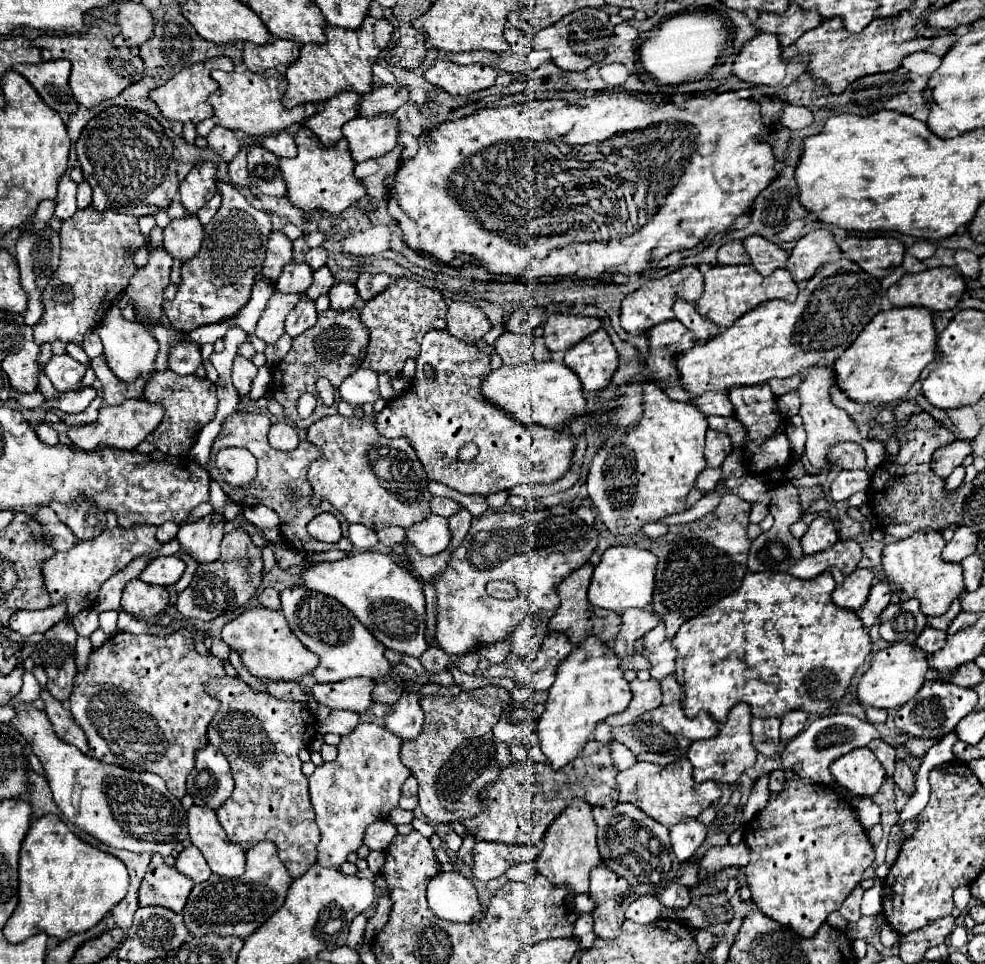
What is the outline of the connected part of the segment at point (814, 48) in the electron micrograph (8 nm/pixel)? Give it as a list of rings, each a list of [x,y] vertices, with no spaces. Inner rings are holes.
[[[827,19],[819,27],[807,31],[803,37],[799,37],[793,45],[783,47],[781,57],[791,59],[795,55],[809,55],[809,65],[807,71],[811,73],[813,79],[821,79],[827,83],[831,93],[841,93],[845,91],[847,85],[851,85],[855,79],[861,79],[865,75],[875,75],[875,73],[891,73],[895,71],[903,57],[923,51],[925,47],[931,45],[933,39],[905,39],[903,31],[895,31],[891,25],[883,25],[881,33],[849,33],[845,31],[841,19]]]

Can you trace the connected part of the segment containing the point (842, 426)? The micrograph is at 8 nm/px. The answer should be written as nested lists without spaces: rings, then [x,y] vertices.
[[[811,367],[805,371],[805,381],[799,387],[799,395],[801,395],[801,411],[799,415],[803,417],[803,425],[807,431],[807,445],[805,445],[805,457],[809,459],[809,463],[815,469],[825,469],[827,467],[827,455],[831,451],[833,445],[841,443],[841,441],[855,441],[859,445],[865,447],[867,451],[867,465],[875,467],[881,465],[885,459],[885,447],[881,441],[865,441],[855,425],[855,421],[849,417],[847,411],[835,407],[831,403],[829,397],[829,389],[835,385],[835,373],[833,369],[825,369],[825,367]]]

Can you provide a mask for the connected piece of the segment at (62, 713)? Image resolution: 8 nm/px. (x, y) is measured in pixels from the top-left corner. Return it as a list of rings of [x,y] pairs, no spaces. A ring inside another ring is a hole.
[[[47,690],[41,692],[40,698],[44,702],[44,711],[47,713],[49,721],[51,721],[53,727],[55,727],[55,733],[57,733],[63,741],[67,741],[67,743],[79,747],[83,753],[89,755],[87,737],[85,737],[83,729],[77,725],[77,721],[73,719],[71,711],[65,709],[61,701],[53,699],[53,695]]]

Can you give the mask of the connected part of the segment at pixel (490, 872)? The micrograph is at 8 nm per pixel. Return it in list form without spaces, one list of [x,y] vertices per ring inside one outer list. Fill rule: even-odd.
[[[479,841],[473,849],[473,877],[479,881],[491,881],[501,877],[515,863],[533,863],[537,859],[537,847],[505,845]]]

